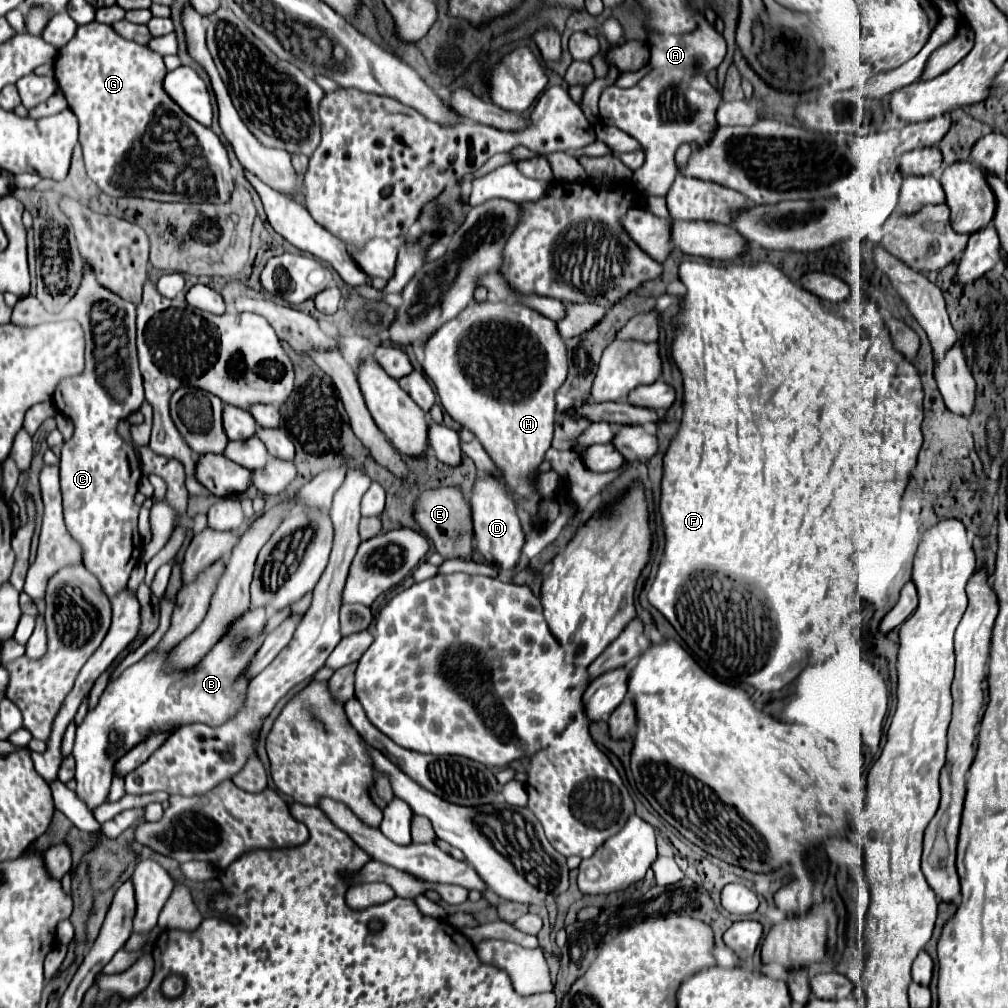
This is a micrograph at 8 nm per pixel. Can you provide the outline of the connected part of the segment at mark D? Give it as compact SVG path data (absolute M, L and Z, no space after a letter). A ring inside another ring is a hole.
M493 477L477 479L473 487L471 505L473 505L473 529L477 533L477 551L485 557L489 565L495 563L505 571L513 569L519 563L519 553L525 543L525 533L521 519L517 515L515 501L505 493L505 483Z

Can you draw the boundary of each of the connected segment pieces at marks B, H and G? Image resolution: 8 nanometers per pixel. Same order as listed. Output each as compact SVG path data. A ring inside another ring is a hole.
M251 609L245 613L245 621L233 629L233 637L225 637L225 641L221 641L221 645L217 645L217 649L213 649L213 653L209 653L197 669L169 677L163 671L167 653L161 653L161 657L153 657L153 661L139 661L131 665L117 681L107 685L97 707L91 709L77 727L73 745L73 757L77 763L75 793L91 813L107 801L115 763L149 733L185 723L221 725L221 721L233 717L241 697L245 695L245 685L233 685L233 677L245 669L245 661L249 661L249 657L257 651L257 645L261 645L259 637L263 633L263 625L265 609Z
M481 301L469 305L451 323L441 325L423 343L423 371L435 383L443 409L463 427L467 427L503 471L507 485L529 497L525 511L535 519L539 497L533 493L533 471L543 461L553 439L555 391L567 377L567 351L551 319L525 307L523 303Z
M87 23L81 25L75 33L75 37L61 47L57 59L55 59L55 79L59 83L59 89L65 93L67 101L69 101L69 109L77 115L79 119L79 143L83 149L83 157L85 157L85 167L87 167L87 175L101 187L103 193L111 195L111 197L145 197L145 199L153 199L153 201L185 201L185 203L203 203L205 199L211 203L221 203L221 199L229 199L231 191L233 191L233 177L229 173L229 157L225 151L225 145L221 143L221 139L205 125L197 123L193 117L189 117L185 111L181 111L181 107L167 95L167 91L163 89L163 79L167 75L167 67L163 63L163 57L151 49L147 49L147 45L137 45L125 37L121 37L111 25L105 23ZM177 147L177 155L165 155L161 157L163 151Z

